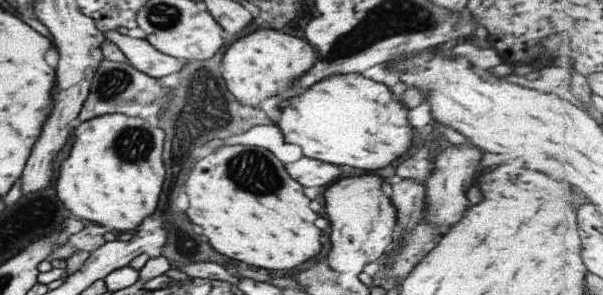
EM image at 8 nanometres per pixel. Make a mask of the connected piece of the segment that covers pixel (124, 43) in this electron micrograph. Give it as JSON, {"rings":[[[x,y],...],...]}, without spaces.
{"rings":[[[116,30],[107,31],[104,33],[104,38],[111,40],[121,49],[135,70],[153,78],[163,78],[167,74],[179,72],[183,66],[177,57],[159,52],[145,39],[132,38]]]}

